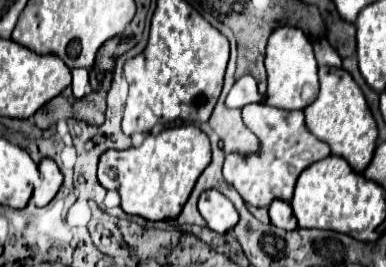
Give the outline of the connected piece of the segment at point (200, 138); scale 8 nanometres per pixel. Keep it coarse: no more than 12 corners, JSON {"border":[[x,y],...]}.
{"border":[[196,125],[106,151],[120,207],[176,219],[210,163]]}

